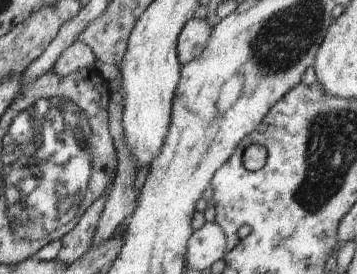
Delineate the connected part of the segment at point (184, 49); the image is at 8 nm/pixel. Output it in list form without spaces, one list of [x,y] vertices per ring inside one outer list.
[[[192,19],[183,24],[176,41],[176,58],[180,67],[199,56],[211,30],[206,20]]]

